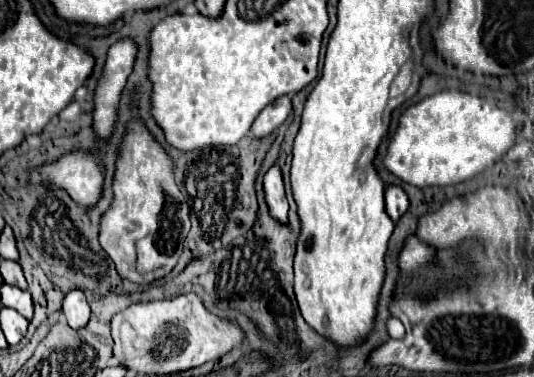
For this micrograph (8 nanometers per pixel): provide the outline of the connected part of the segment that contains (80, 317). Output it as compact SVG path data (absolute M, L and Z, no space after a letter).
M75 289L75 291L69 291L63 299L63 313L67 317L67 323L73 327L73 329L79 329L83 325L87 325L89 321L89 315L91 315L91 307L87 303L87 297L83 291Z

